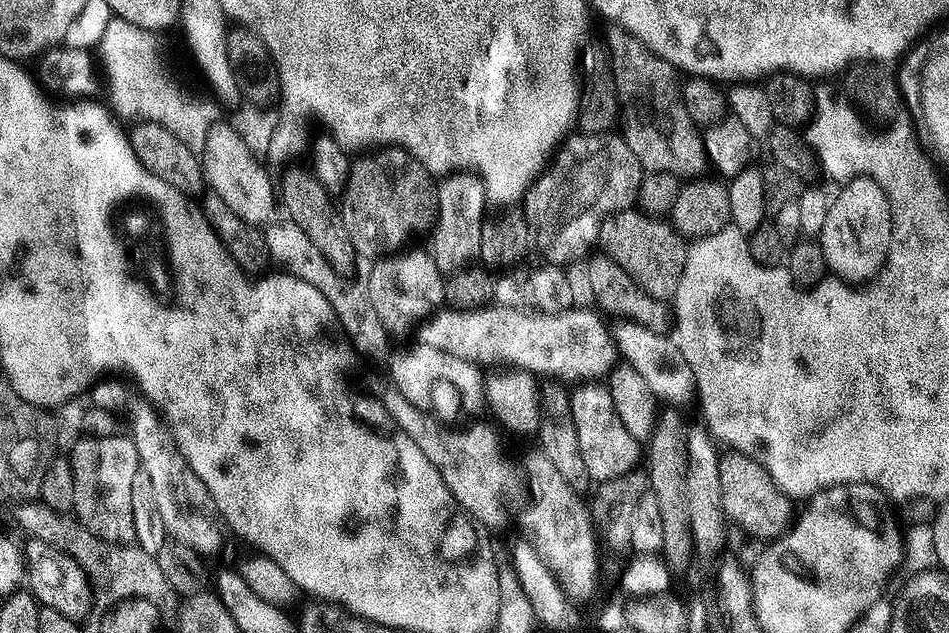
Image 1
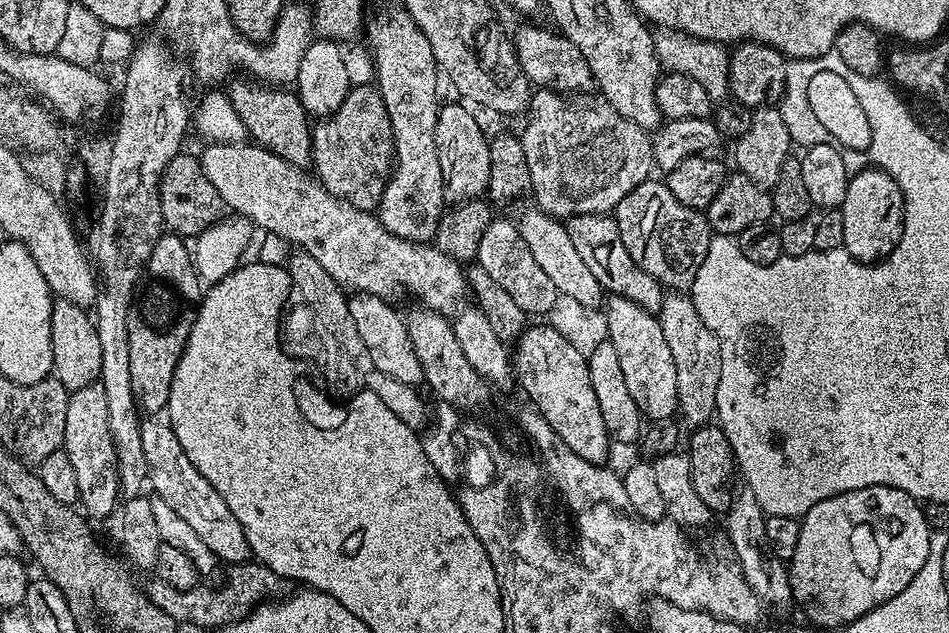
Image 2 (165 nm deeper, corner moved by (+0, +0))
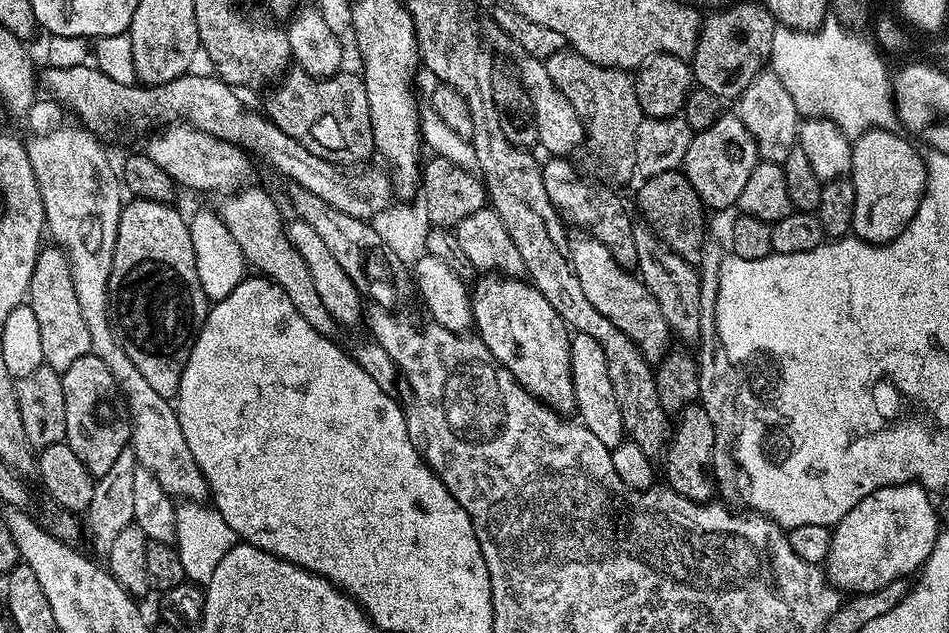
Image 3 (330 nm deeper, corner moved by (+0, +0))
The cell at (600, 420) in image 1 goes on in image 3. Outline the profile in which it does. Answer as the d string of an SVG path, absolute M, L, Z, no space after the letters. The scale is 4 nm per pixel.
M484 274L474 287L470 292L474 328L490 354L514 374L535 400L561 414L575 413L574 382L570 374L572 336L558 310L524 278Z

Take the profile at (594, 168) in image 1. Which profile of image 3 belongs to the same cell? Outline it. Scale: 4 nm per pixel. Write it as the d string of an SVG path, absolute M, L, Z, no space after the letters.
M571 50L556 52L544 61L550 78L566 94L570 106L579 114L587 139L592 140L596 152L612 164L612 172L624 180L633 175L636 167L636 135L638 126L646 119L639 108L633 77L622 68L603 68L601 64L582 58Z

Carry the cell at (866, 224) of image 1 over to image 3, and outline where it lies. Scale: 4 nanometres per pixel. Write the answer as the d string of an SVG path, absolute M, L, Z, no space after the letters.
M869 128L851 141L852 167L850 179L854 182L854 218L852 232L859 239L870 244L888 244L915 218L918 206L928 185L928 166L925 157L911 144L907 135L899 136L899 131L887 128Z

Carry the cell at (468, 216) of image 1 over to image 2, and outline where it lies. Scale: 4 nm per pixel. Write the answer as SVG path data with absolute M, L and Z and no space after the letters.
M445 103L440 109L436 123L438 166L442 166L444 199L448 202L483 197L487 193L490 182L489 137L484 136L483 130L480 129L480 124L472 113L475 111L463 103L460 104Z

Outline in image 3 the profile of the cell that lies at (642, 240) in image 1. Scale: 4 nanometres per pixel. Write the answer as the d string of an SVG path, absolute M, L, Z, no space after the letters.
M683 171L649 176L636 192L636 204L653 232L664 242L665 248L674 250L684 260L699 261L706 243L704 237L704 203L698 198L694 186L684 177Z

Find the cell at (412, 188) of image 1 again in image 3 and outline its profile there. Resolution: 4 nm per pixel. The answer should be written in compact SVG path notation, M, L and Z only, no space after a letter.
M292 66L279 77L276 86L277 88L269 94L268 101L262 105L263 111L268 119L273 120L283 132L290 134L290 138L306 146L310 154L318 154L318 158L331 164L338 164L345 170L371 161L368 159L374 156L376 143L370 122L370 102L366 94L366 86L359 75L341 70L335 76L317 78L310 76L299 66Z

